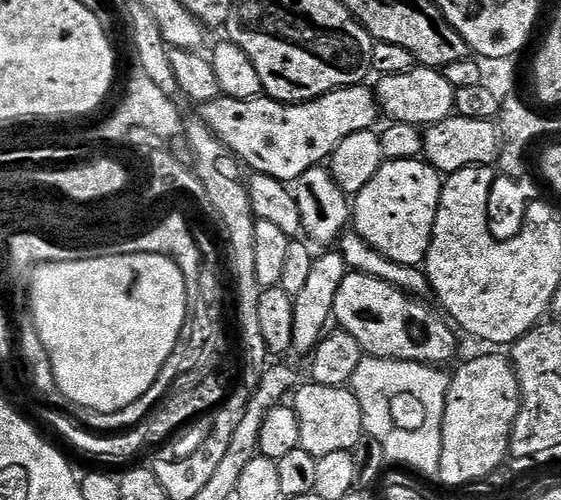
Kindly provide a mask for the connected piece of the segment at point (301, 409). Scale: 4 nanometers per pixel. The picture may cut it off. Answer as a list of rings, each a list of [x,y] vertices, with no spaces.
[[[311,381],[305,383],[305,387],[297,386],[294,391],[300,434],[299,447],[313,455],[316,460],[327,457],[330,453],[355,451],[358,441],[364,438],[366,432],[362,405],[358,405],[358,397],[352,392],[351,386],[318,385]]]

